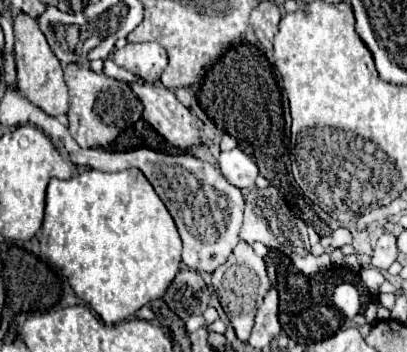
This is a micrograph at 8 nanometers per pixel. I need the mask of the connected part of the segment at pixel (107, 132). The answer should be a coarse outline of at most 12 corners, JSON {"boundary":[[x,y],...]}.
{"boundary":[[70,63],[70,133],[108,147],[144,107],[132,89]]}

